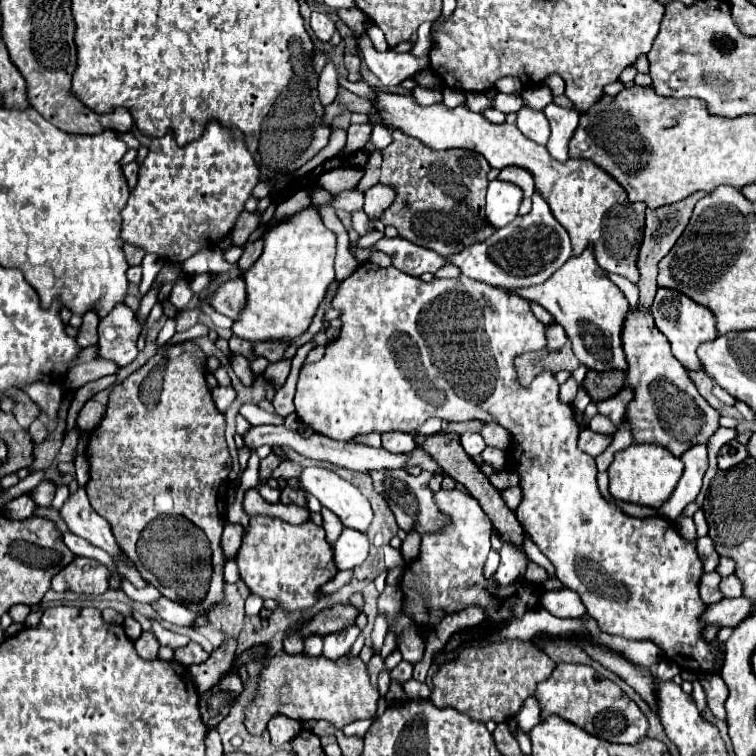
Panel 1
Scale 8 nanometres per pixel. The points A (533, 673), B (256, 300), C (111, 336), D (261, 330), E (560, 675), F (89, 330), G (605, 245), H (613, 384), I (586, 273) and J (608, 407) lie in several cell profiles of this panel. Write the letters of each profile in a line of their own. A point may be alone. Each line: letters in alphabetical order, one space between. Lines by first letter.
A
B D
C
E
F
G
H
I
J

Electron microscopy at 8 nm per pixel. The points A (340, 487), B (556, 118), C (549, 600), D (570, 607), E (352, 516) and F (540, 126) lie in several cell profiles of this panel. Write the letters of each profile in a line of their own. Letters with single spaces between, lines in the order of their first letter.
A E
B
C D
F

